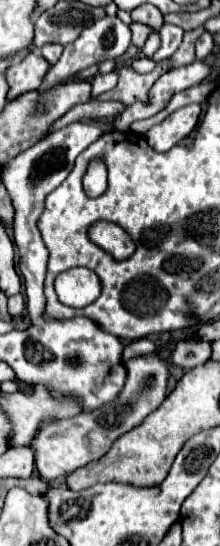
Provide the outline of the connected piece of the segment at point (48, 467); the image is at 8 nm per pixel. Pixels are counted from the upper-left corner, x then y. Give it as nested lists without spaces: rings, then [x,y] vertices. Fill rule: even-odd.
[[[143,355],[133,357],[127,361],[127,383],[121,391],[119,399],[115,403],[103,405],[101,409],[93,413],[79,413],[71,419],[61,421],[47,421],[41,425],[39,433],[31,441],[31,449],[35,455],[35,469],[41,479],[55,481],[65,479],[69,471],[73,471],[71,465],[81,467],[88,462],[97,461],[111,448],[113,441],[127,433],[129,429],[137,427],[151,411],[155,411],[161,401],[165,399],[167,391],[167,379],[169,379],[169,363],[155,357],[155,355]],[[57,463],[65,463],[69,467],[57,471]],[[63,475],[63,477],[61,477]]]

